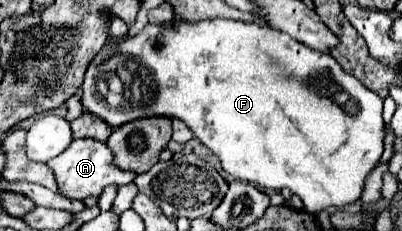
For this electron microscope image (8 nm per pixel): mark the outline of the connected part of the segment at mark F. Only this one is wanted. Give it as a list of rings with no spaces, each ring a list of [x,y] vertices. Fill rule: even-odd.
[[[226,18],[200,20],[200,22],[172,22],[170,26],[164,26],[164,28],[154,26],[154,24],[148,24],[144,28],[144,32],[128,38],[116,50],[122,52],[122,54],[130,54],[130,56],[138,58],[144,64],[144,68],[148,68],[148,72],[152,74],[152,80],[156,82],[156,92],[154,92],[152,100],[146,102],[146,104],[142,102],[142,104],[128,108],[128,110],[122,110],[121,107],[110,108],[108,100],[102,98],[98,94],[98,90],[96,90],[96,82],[98,80],[84,80],[84,86],[82,86],[82,90],[84,90],[84,94],[82,94],[82,106],[84,106],[84,110],[94,112],[96,116],[100,116],[108,124],[112,124],[112,128],[118,128],[120,124],[126,124],[128,120],[134,120],[138,116],[154,116],[156,114],[156,116],[180,118],[180,120],[184,120],[188,124],[188,128],[192,130],[194,138],[198,138],[212,154],[216,154],[220,158],[220,162],[222,162],[222,168],[228,174],[232,174],[236,180],[258,184],[258,186],[268,188],[268,190],[288,188],[288,190],[292,190],[292,194],[300,196],[300,200],[304,202],[304,208],[310,214],[318,214],[318,212],[328,210],[328,208],[342,208],[346,204],[356,202],[362,196],[362,190],[366,186],[368,174],[378,164],[378,156],[382,156],[382,152],[384,152],[384,138],[386,138],[384,118],[382,118],[382,104],[384,104],[384,100],[378,94],[370,92],[364,84],[360,84],[360,80],[356,80],[352,74],[344,74],[344,70],[340,68],[340,64],[336,60],[332,60],[330,54],[322,54],[322,52],[304,48],[304,44],[288,38],[286,34],[282,34],[278,30],[262,28],[262,26],[246,24],[246,22],[236,22],[236,20],[226,20]]]

